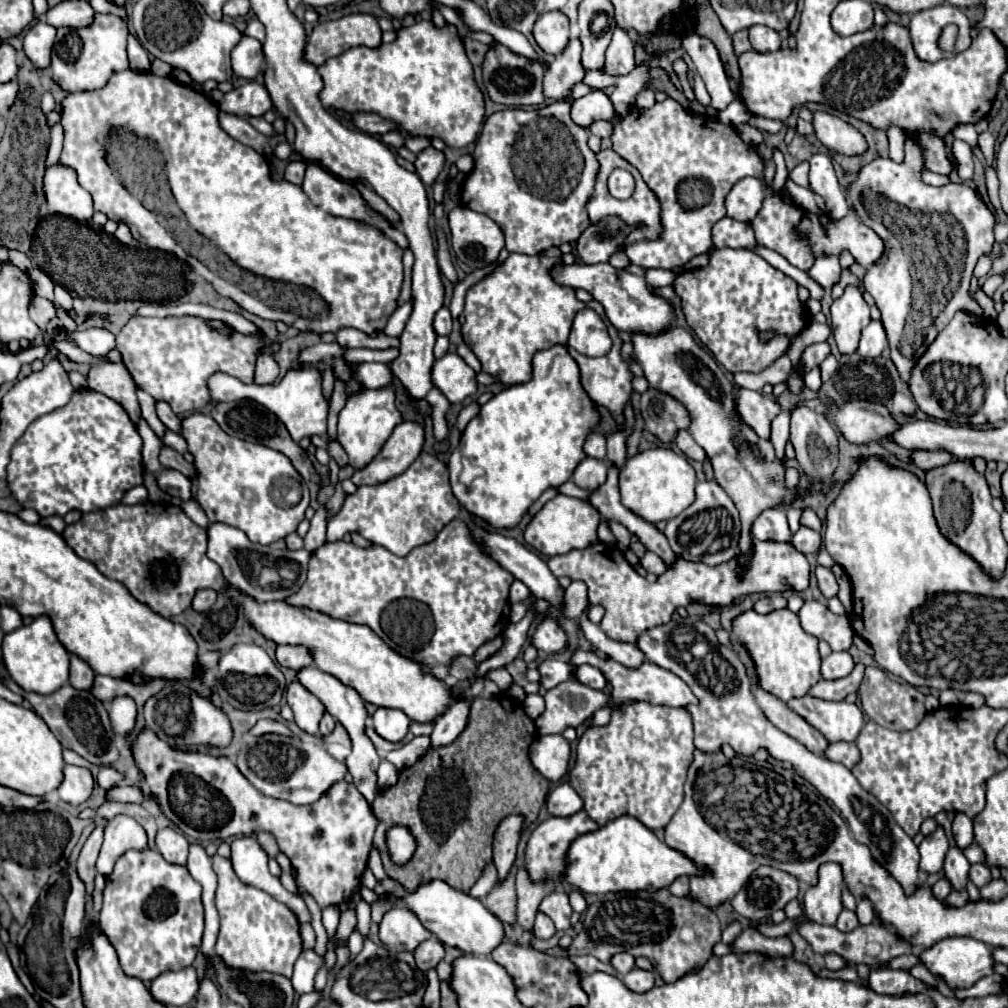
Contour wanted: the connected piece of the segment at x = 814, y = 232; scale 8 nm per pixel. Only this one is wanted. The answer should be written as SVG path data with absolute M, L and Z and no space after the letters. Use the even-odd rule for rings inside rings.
M806 211L804 219L802 219L800 225L798 225L798 233L806 235L806 237L810 239L812 251L814 251L816 257L820 257L820 255L824 255L824 253L840 255L842 249L848 249L848 251L854 255L854 259L856 259L862 267L868 269L868 267L872 267L872 265L884 255L884 241L876 235L874 229L870 229L868 225L864 225L854 213L848 213L844 219L840 219L840 221L836 221L836 223L830 221L828 231L824 231L824 229L820 227L820 223L818 223L818 215Z

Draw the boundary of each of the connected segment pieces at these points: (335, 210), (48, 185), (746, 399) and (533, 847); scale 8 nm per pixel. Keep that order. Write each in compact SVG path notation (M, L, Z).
M308 163L308 169L306 169L306 177L304 177L304 183L302 183L302 191L310 197L310 201L316 205L316 207L322 207L326 213L330 215L336 215L336 217L346 217L346 219L358 219L358 221L364 221L364 223L370 223L378 229L382 229L386 233L386 237L390 237L392 241L396 241L402 249L408 249L408 239L402 231L390 227L388 219L382 217L380 213L372 211L364 199L360 197L360 193L348 183L348 181L342 181L338 179L336 175L328 173L326 169L322 169L318 163Z
M60 163L48 167L42 189L48 203L48 213L60 213L78 221L88 221L92 217L92 197L78 185L72 169Z
M736 389L736 403L738 403L738 413L742 417L742 421L746 425L750 425L760 437L768 439L770 437L770 421L780 413L778 403L768 397L762 395L758 391L750 391L750 389Z
M584 809L570 815L570 817L550 817L544 823L540 823L532 831L528 845L526 845L526 869L530 873L530 879L542 881L542 879L546 879L546 875L558 879L560 873L564 871L564 859L566 859L566 851L568 851L570 843L578 835L584 835L584 833L590 833L590 831L596 831L596 829L598 829L598 825L588 817L588 813Z

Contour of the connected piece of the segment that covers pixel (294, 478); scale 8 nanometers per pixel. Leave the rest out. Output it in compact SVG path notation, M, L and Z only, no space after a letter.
M192 413L182 419L180 435L194 455L197 481L194 499L202 505L210 521L238 527L250 541L260 545L270 545L296 531L298 523L304 519L310 493L288 457L266 445L230 437L204 413Z

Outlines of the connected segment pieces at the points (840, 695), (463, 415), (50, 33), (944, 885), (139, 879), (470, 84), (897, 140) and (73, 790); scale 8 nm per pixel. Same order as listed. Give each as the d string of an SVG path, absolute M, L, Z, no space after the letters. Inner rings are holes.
M856 663L854 671L848 677L842 677L842 679L836 679L836 681L822 679L810 689L810 695L818 697L818 699L824 699L824 701L842 701L848 693L858 691L858 687L862 683L862 677L864 677L864 665Z
M476 401L472 402L470 405L465 406L460 411L460 415L458 415L457 418L457 429L462 433L464 429L466 428L466 425L469 423L469 421L476 416L480 411L480 406Z
M38 21L24 37L24 51L28 59L38 67L46 69L50 67L50 53L54 45L56 29L44 21Z
M940 879L938 883L934 883L932 885L932 895L936 897L936 899L944 899L944 897L948 897L948 893L952 891L952 887L950 887L950 883L948 883L948 879Z
M144 849L144 851L128 851L124 853L112 871L112 875L106 877L106 889L104 889L104 905L98 913L98 925L102 933L108 937L108 941L114 945L122 971L130 977L140 979L142 983L150 983L156 979L160 973L166 971L178 971L184 967L190 967L192 961L196 959L200 951L200 941L202 941L202 931L204 931L204 909L200 901L200 883L192 879L186 867L182 865L170 865L158 851ZM156 889L166 889L172 893L174 907L176 911L164 919L150 919L142 913L142 903L156 891Z
M420 21L412 27L402 27L394 43L384 43L378 49L354 47L338 57L328 59L318 67L324 89L320 99L326 109L340 109L348 113L378 113L396 121L406 133L422 137L440 137L448 147L466 147L478 137L478 127L484 123L484 95L474 83L472 65L464 53L464 45L452 25L436 29L432 21Z
M890 125L886 133L888 133L888 141L890 141L890 159L896 163L904 161L904 141L906 141L904 131L896 125Z
M66 765L64 781L58 787L58 795L62 801L66 801L70 805L80 805L90 797L92 787L94 787L94 777L86 767Z

